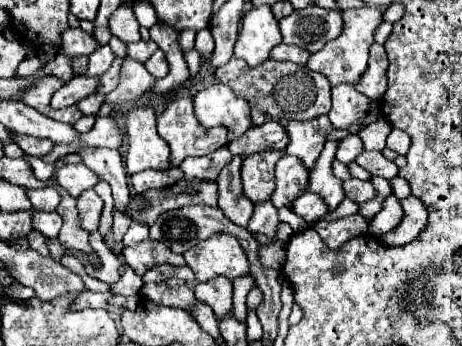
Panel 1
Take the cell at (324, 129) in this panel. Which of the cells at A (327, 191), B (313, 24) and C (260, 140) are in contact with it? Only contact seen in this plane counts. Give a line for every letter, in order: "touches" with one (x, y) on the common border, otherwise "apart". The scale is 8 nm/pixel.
A: touches (318, 155)
B: apart
C: touches (287, 133)

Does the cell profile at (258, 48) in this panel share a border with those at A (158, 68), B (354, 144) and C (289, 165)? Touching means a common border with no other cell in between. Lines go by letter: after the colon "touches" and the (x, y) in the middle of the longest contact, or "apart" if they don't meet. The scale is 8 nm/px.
A: apart
B: apart
C: apart

